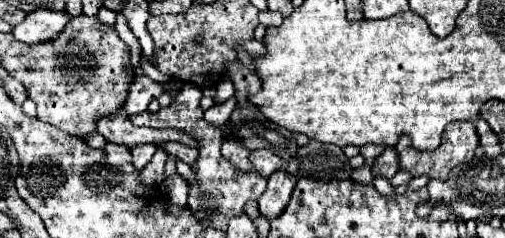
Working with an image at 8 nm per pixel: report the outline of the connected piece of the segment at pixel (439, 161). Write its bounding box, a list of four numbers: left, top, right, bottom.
[395,123,479,179]

